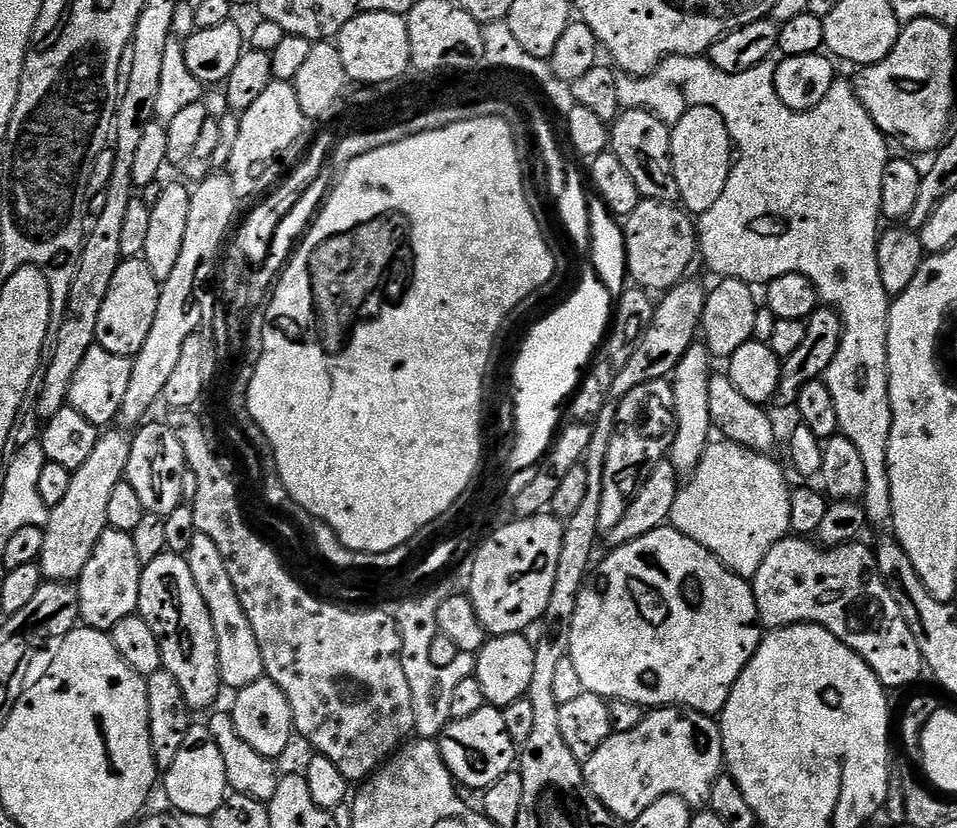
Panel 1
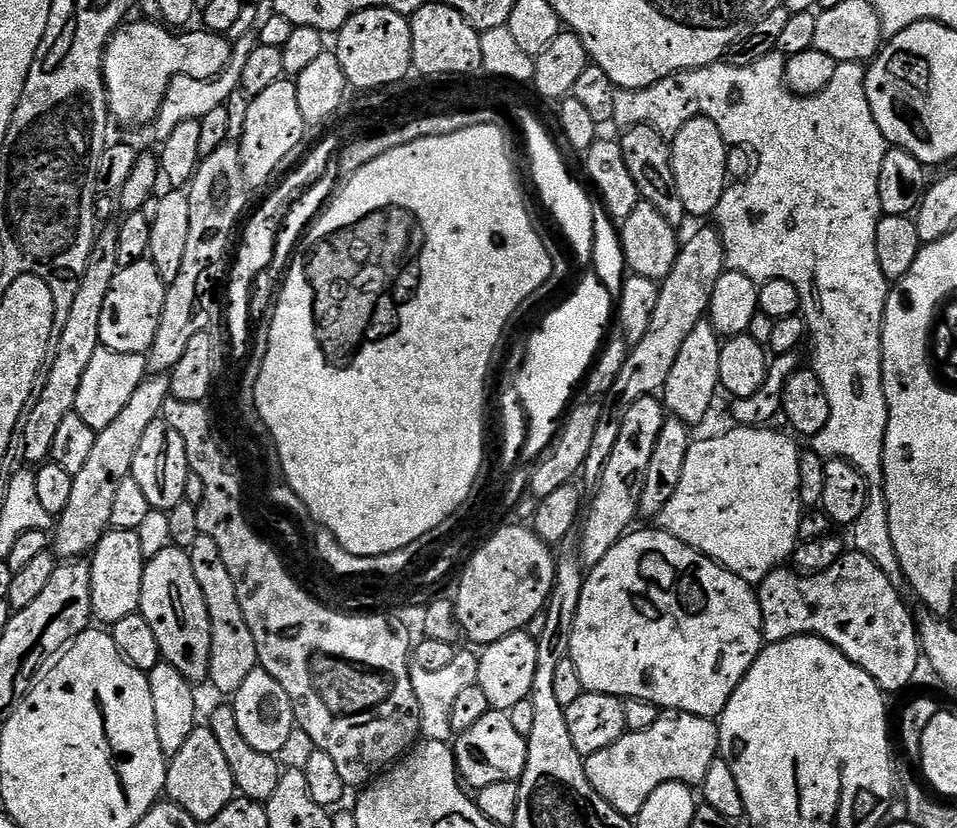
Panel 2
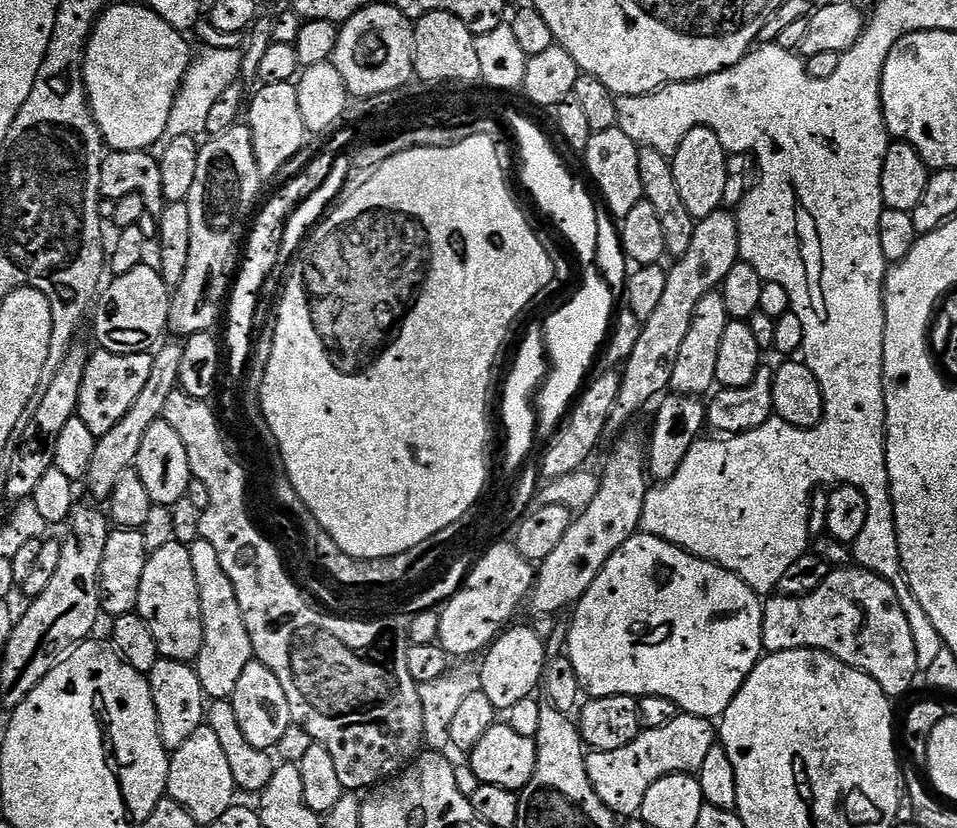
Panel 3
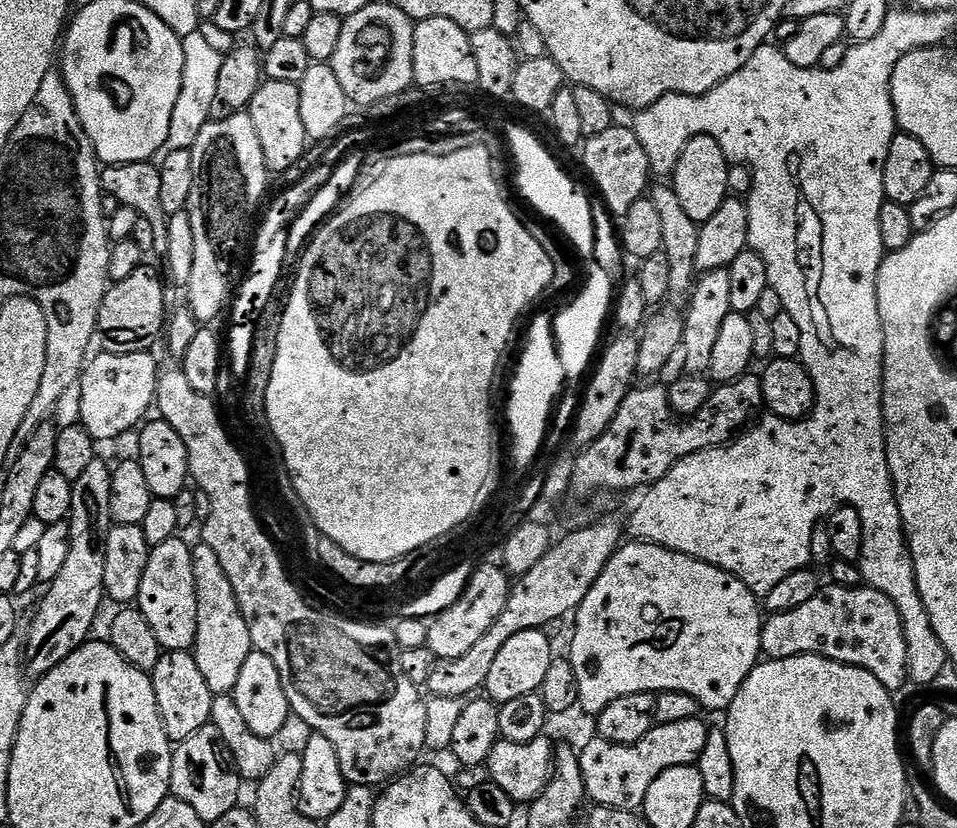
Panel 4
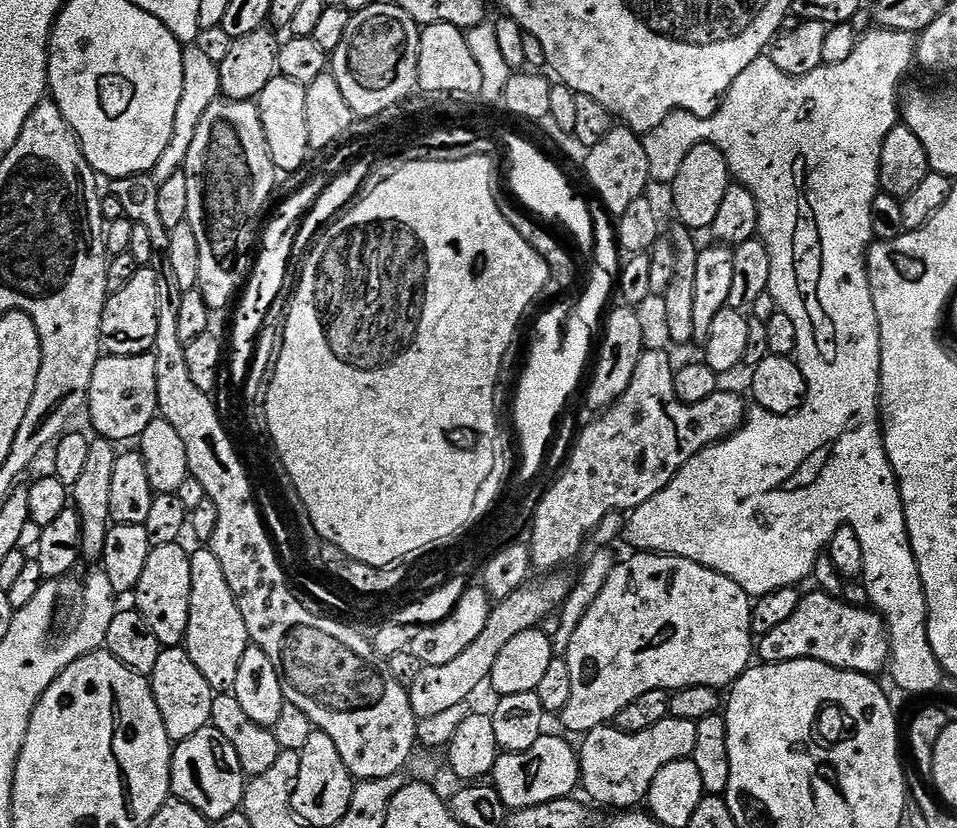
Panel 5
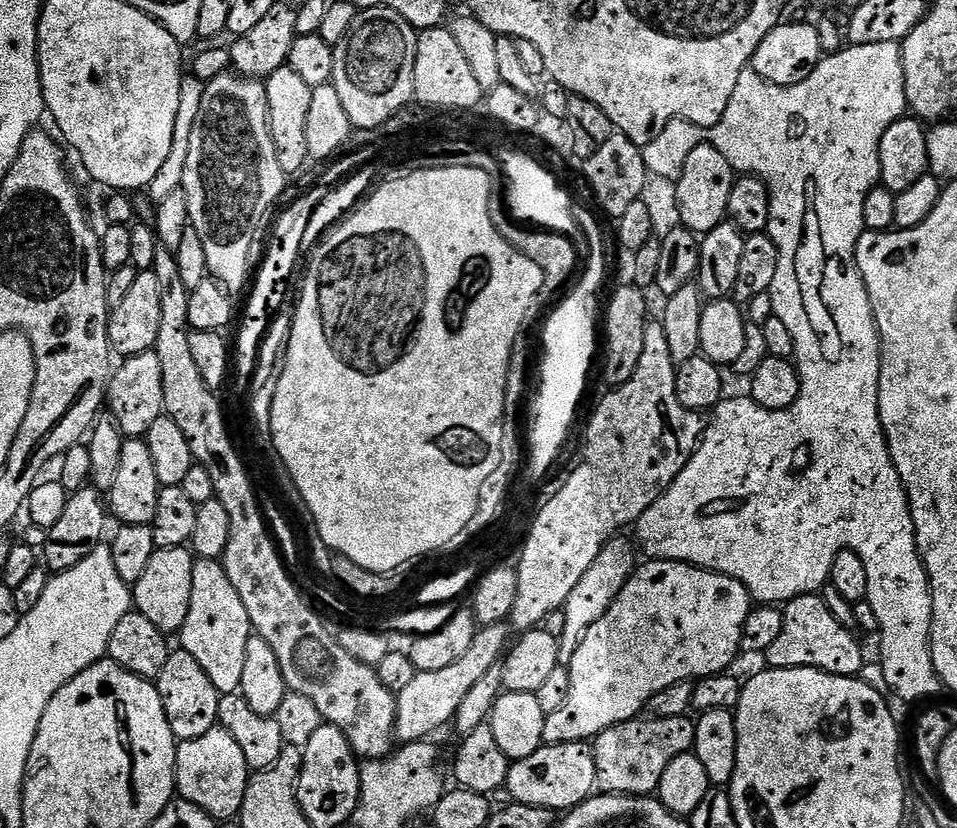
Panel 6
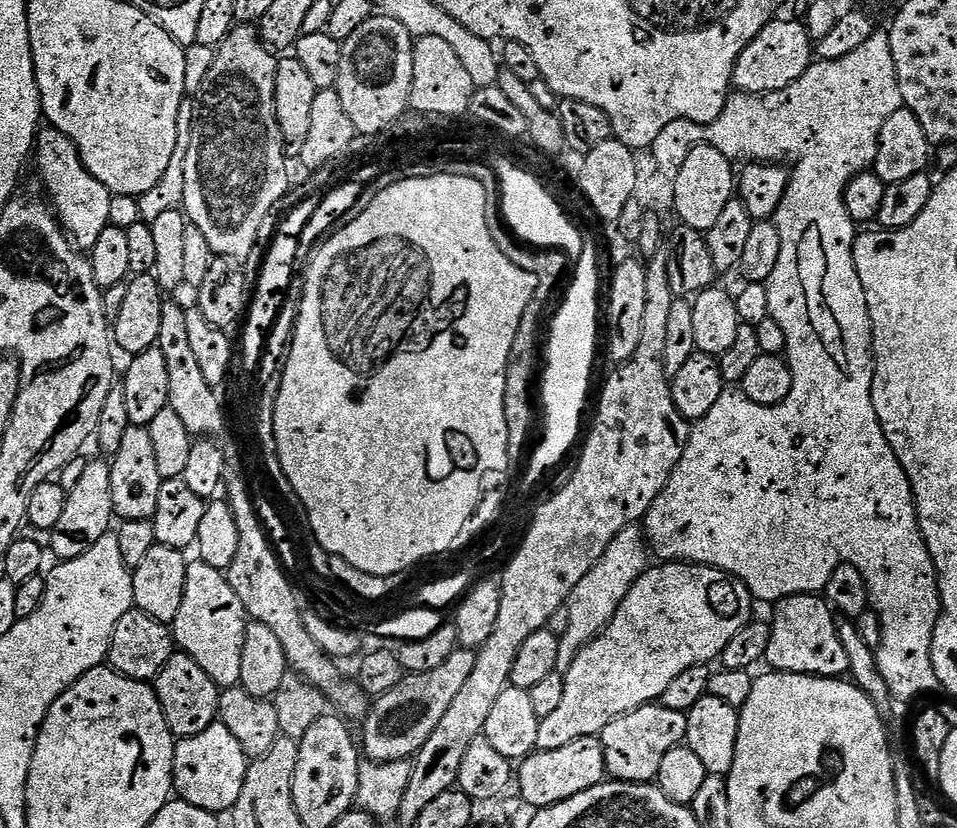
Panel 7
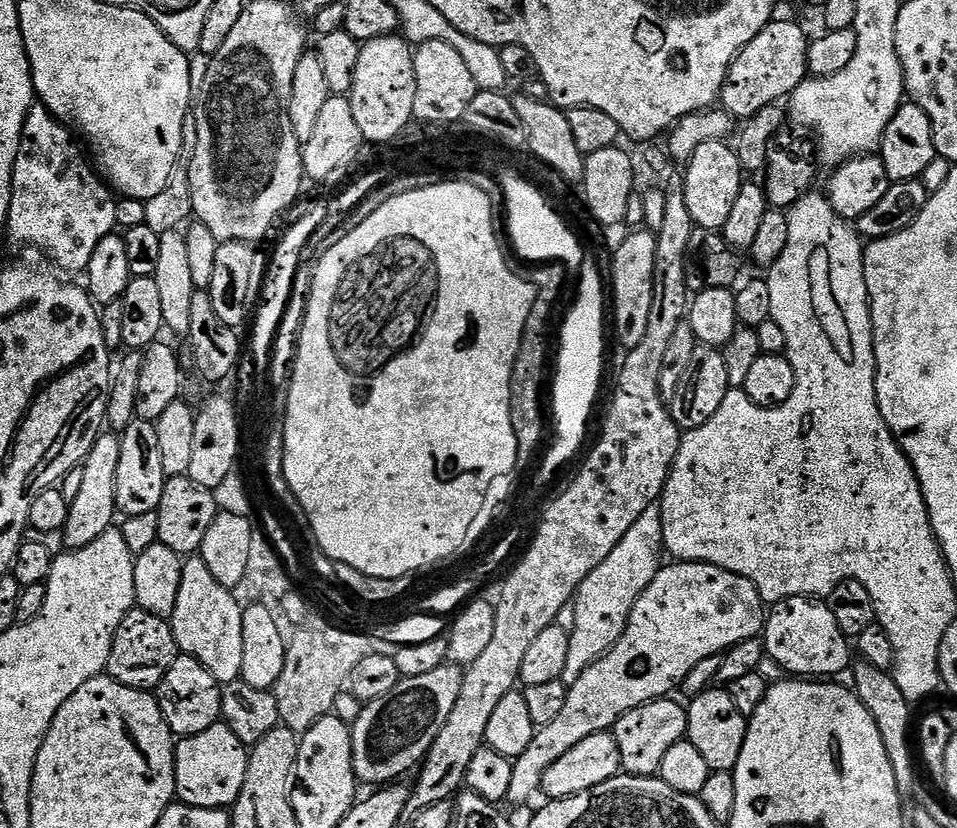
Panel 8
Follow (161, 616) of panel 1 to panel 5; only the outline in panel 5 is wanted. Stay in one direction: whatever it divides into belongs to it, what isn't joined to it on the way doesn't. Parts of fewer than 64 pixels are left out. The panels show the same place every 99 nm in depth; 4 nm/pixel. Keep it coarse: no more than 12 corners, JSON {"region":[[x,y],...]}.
{"region":[[153,548],[135,611],[165,648],[190,622],[190,552]]}

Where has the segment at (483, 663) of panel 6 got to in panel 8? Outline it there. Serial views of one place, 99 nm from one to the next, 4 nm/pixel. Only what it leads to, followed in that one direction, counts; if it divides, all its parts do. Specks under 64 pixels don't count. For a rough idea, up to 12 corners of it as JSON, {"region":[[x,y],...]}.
{"region":[[464,668],[403,677],[351,725],[357,781],[387,786],[446,726]]}

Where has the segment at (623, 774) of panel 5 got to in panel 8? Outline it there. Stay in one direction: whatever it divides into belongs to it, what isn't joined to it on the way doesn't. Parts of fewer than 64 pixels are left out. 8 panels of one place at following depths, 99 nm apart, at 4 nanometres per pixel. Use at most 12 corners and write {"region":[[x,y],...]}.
{"region":[[661,698],[610,734],[629,776],[656,776],[688,735],[688,709]]}

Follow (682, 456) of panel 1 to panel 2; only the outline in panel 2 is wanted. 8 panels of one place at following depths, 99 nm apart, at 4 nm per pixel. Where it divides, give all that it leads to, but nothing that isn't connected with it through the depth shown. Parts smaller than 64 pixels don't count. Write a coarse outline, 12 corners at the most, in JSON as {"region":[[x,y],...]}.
{"region":[[705,318],[690,330],[662,389],[689,426],[721,391],[722,337]]}

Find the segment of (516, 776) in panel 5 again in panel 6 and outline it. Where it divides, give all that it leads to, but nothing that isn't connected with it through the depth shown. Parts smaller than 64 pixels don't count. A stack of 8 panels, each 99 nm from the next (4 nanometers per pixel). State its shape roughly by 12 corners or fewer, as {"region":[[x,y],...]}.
{"region":[[592,744],[508,765],[517,804],[571,810],[597,791]]}

